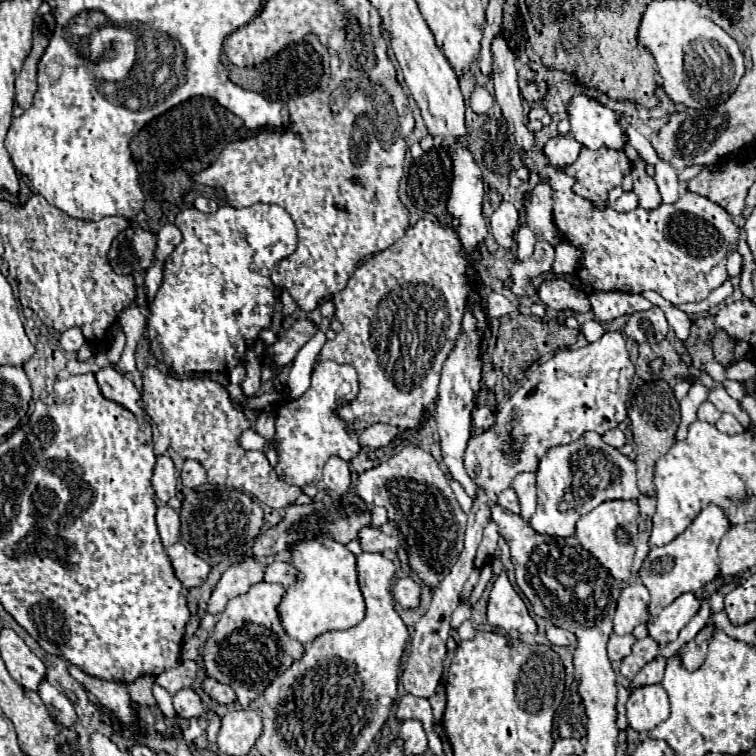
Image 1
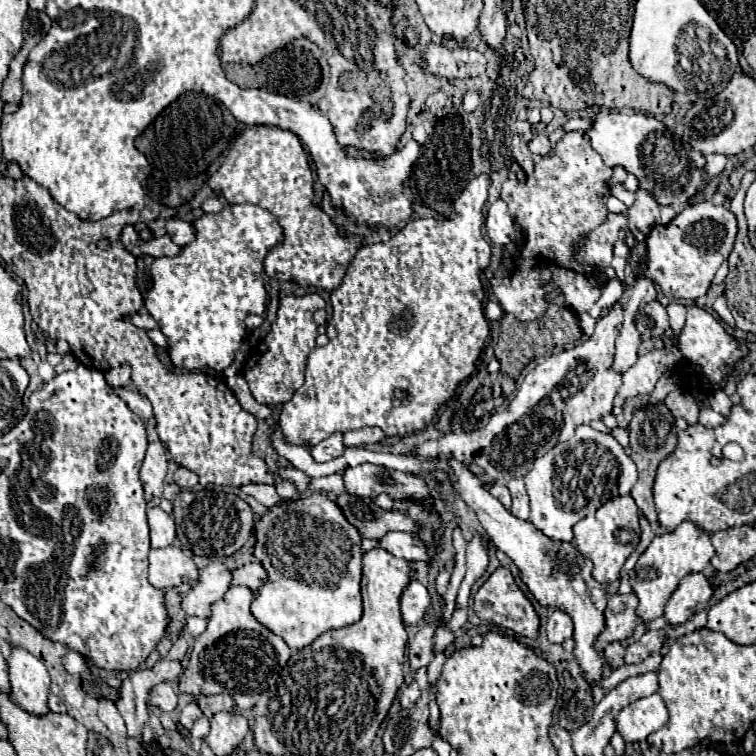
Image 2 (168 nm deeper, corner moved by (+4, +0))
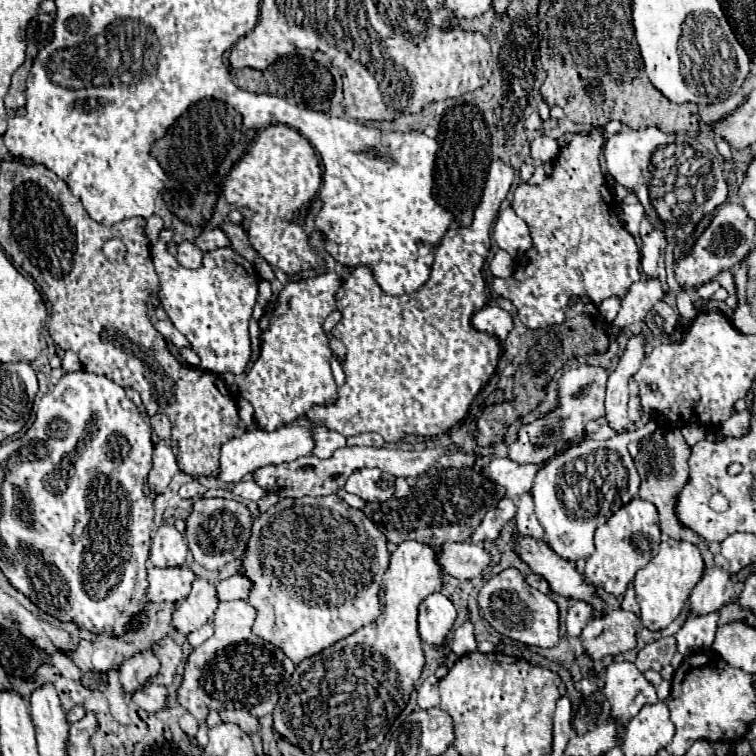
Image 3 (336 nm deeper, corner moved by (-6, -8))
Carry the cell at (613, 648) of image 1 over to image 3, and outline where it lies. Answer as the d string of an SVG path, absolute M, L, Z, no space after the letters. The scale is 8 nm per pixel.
M614 661L606 669L604 695L612 703L612 717L618 719L618 731L624 735L626 723L638 715L646 703L656 703L656 689L644 679L634 663Z

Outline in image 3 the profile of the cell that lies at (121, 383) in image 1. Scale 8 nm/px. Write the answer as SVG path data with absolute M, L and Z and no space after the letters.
M156 413L156 415L152 415L152 417L150 417L150 423L152 423L154 433L156 433L160 439L164 439L164 441L168 441L168 439L170 439L170 421L168 421L168 417L166 417L166 415Z

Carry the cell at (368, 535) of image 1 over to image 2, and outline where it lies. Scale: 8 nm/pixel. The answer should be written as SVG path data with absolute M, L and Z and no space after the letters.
M400 531L388 533L378 547L390 551L396 557L404 557L408 561L430 561L426 543L412 533L400 533Z

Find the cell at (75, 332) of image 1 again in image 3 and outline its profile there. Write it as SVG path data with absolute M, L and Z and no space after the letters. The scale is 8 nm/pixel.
M68 351L68 353L62 357L62 369L64 369L64 371L80 371L80 369L82 369L80 359L78 359L72 351Z

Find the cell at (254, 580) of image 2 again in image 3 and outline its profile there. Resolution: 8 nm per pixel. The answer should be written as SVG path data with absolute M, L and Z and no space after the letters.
M234 575L220 583L216 583L218 599L220 601L236 601L236 599L248 599L248 593L252 589L252 579L248 575Z

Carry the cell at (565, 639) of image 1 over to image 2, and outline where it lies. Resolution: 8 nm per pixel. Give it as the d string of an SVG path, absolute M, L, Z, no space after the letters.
M554 609L548 617L548 639L550 643L562 643L564 639L572 637L572 629L574 629L574 623L572 623L572 617L566 613L566 611L560 611L560 609Z

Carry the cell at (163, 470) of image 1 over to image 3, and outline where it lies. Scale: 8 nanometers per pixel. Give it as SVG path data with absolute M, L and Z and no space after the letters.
M160 441L154 445L154 467L148 475L148 483L154 495L162 495L168 489L170 479L178 473L176 457L172 453L172 447L166 441Z

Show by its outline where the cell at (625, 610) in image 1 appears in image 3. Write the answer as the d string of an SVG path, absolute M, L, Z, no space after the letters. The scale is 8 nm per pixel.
M616 609L602 617L594 617L580 633L580 641L586 653L596 661L606 655L618 655L634 649L638 631L640 619L632 611Z

